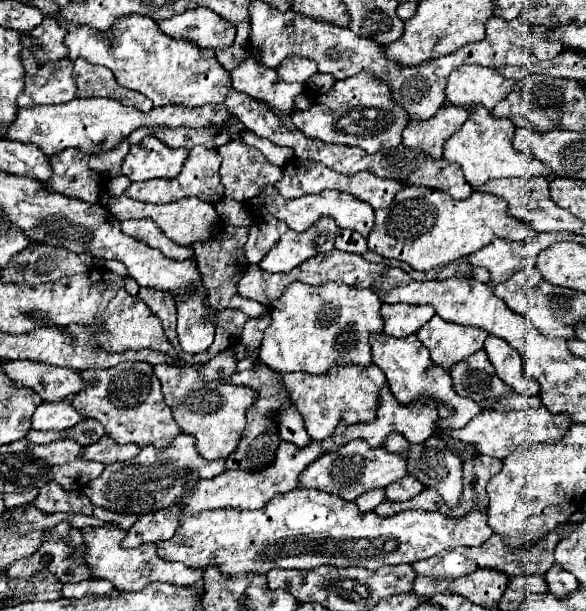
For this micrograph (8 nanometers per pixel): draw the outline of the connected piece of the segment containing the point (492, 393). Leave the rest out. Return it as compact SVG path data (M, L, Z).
M478 350L470 354L468 358L454 364L450 370L450 378L454 384L454 390L460 392L460 396L474 400L482 406L486 398L500 398L508 392L512 392L502 380L494 374L494 368L490 360L486 358L484 350Z

